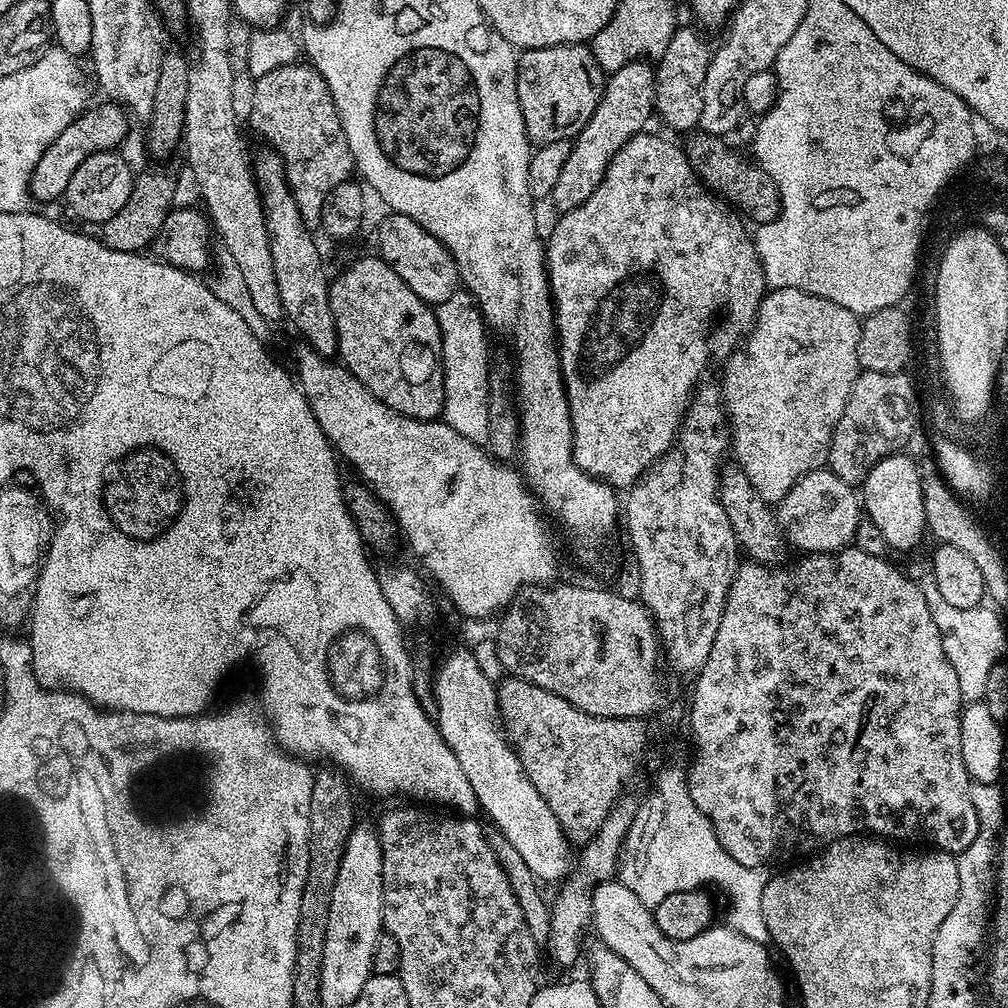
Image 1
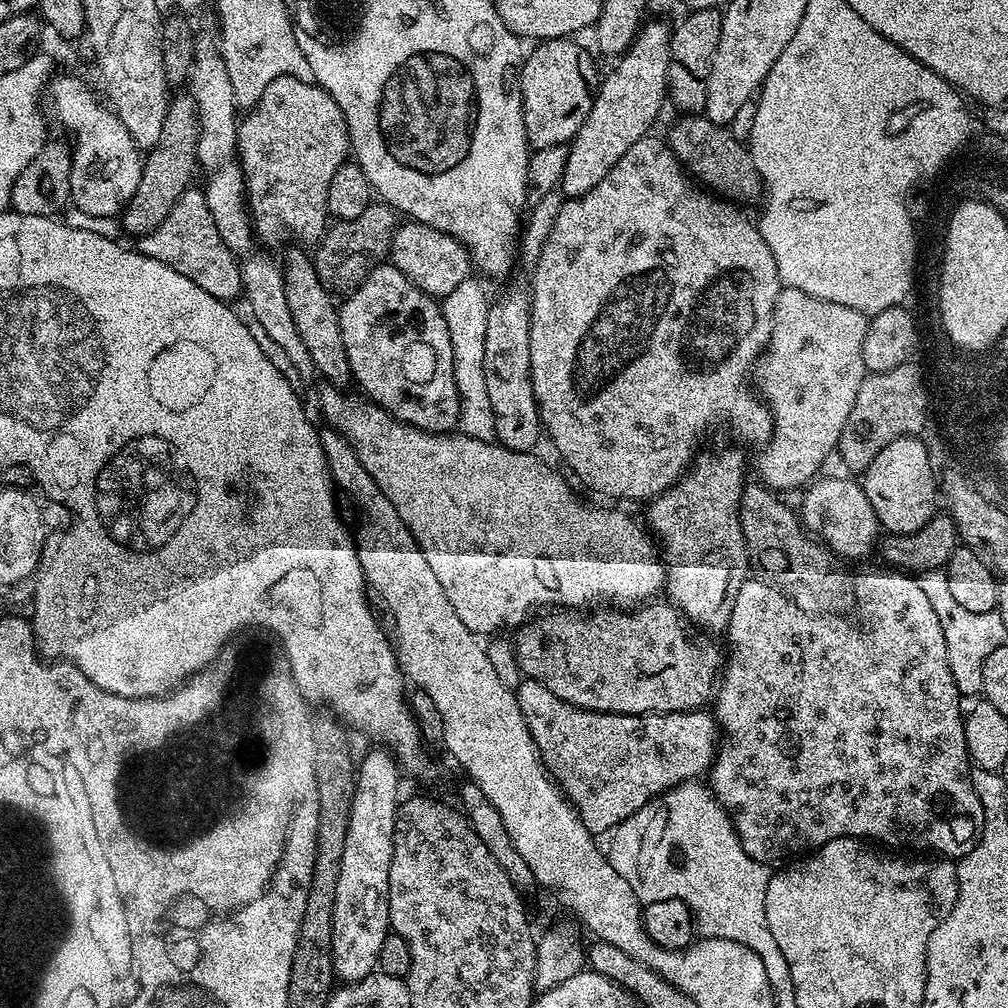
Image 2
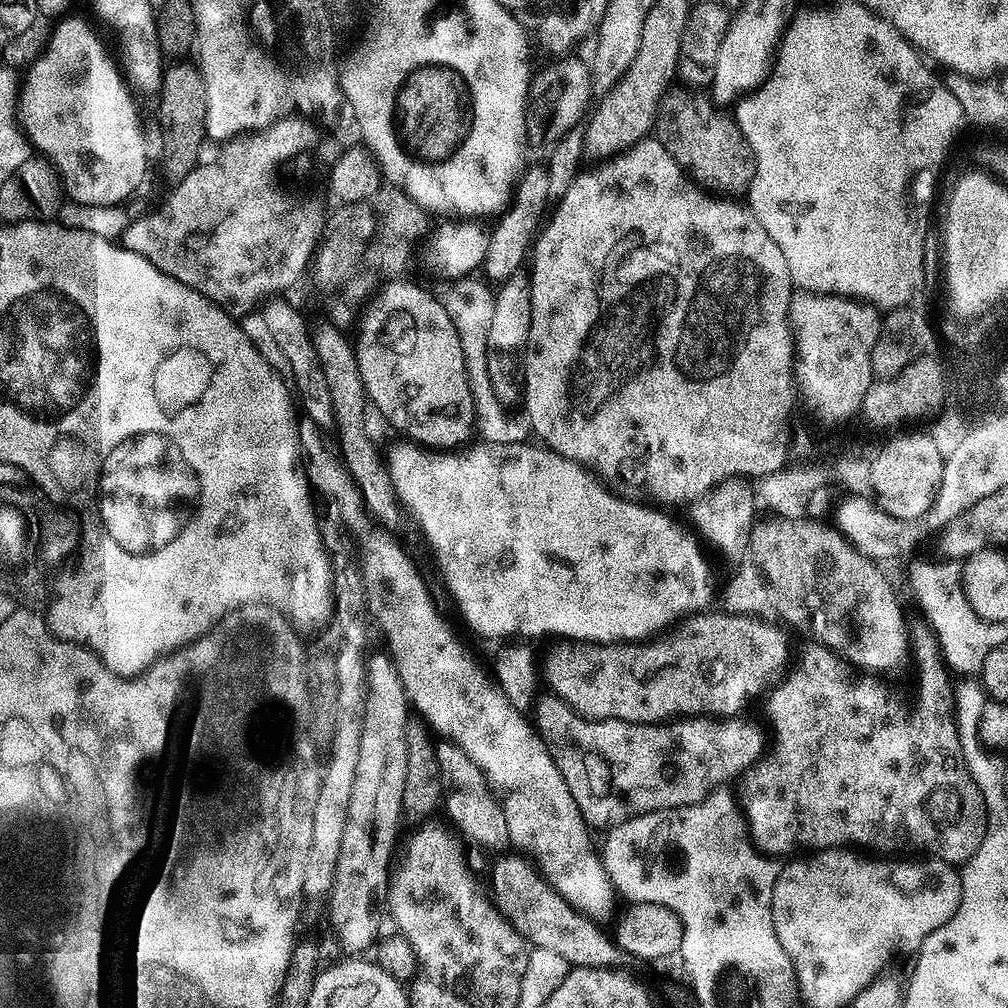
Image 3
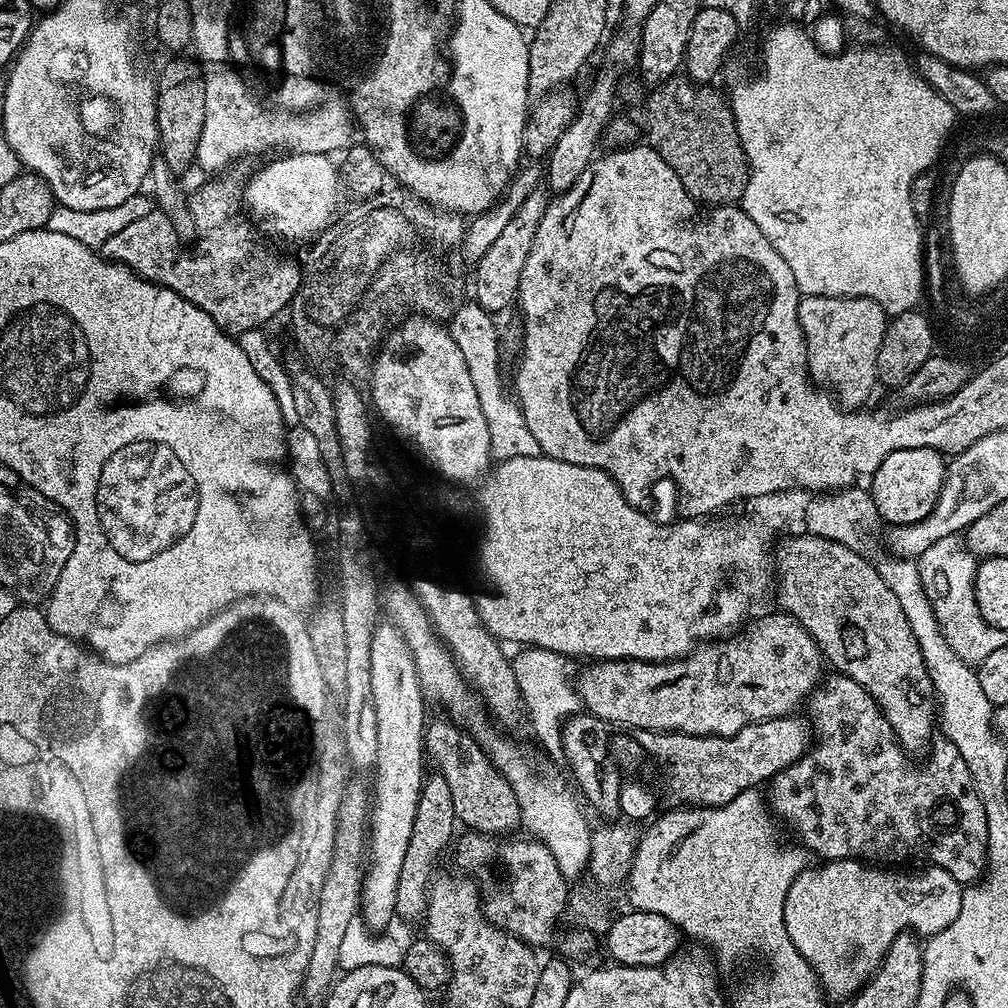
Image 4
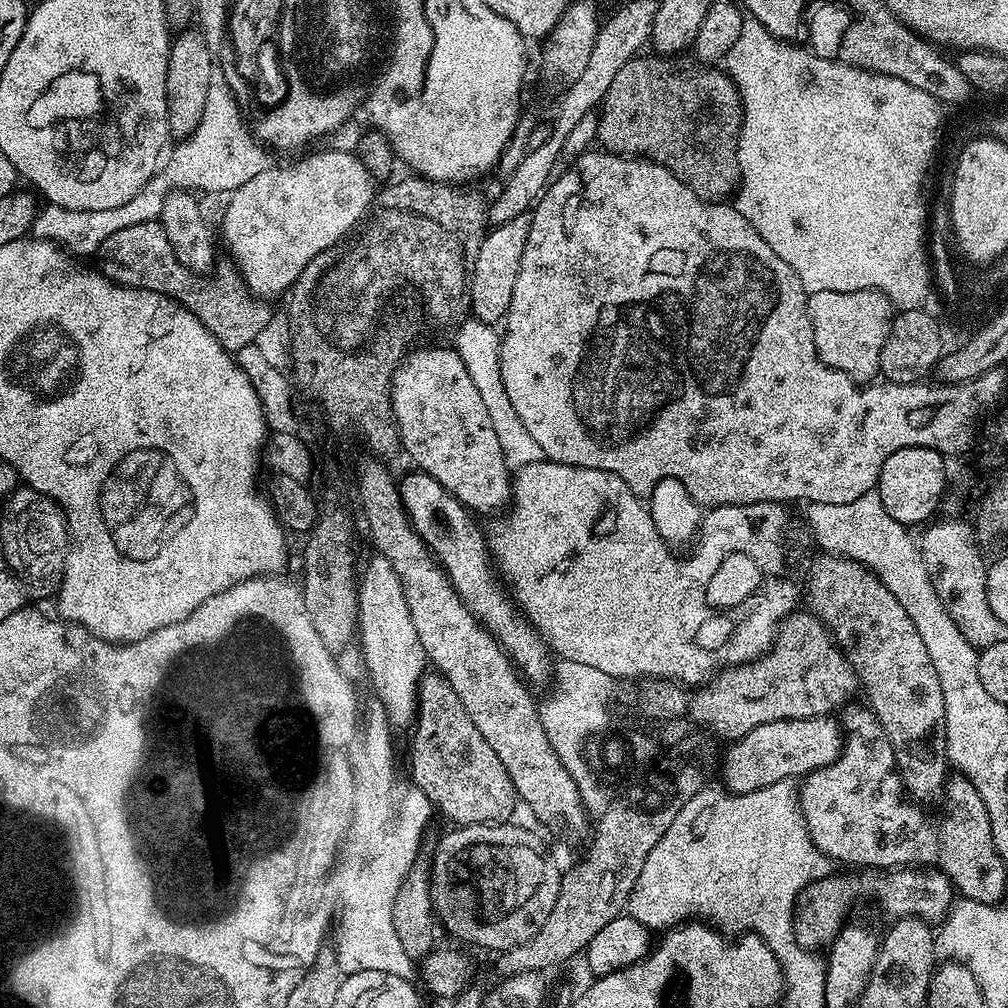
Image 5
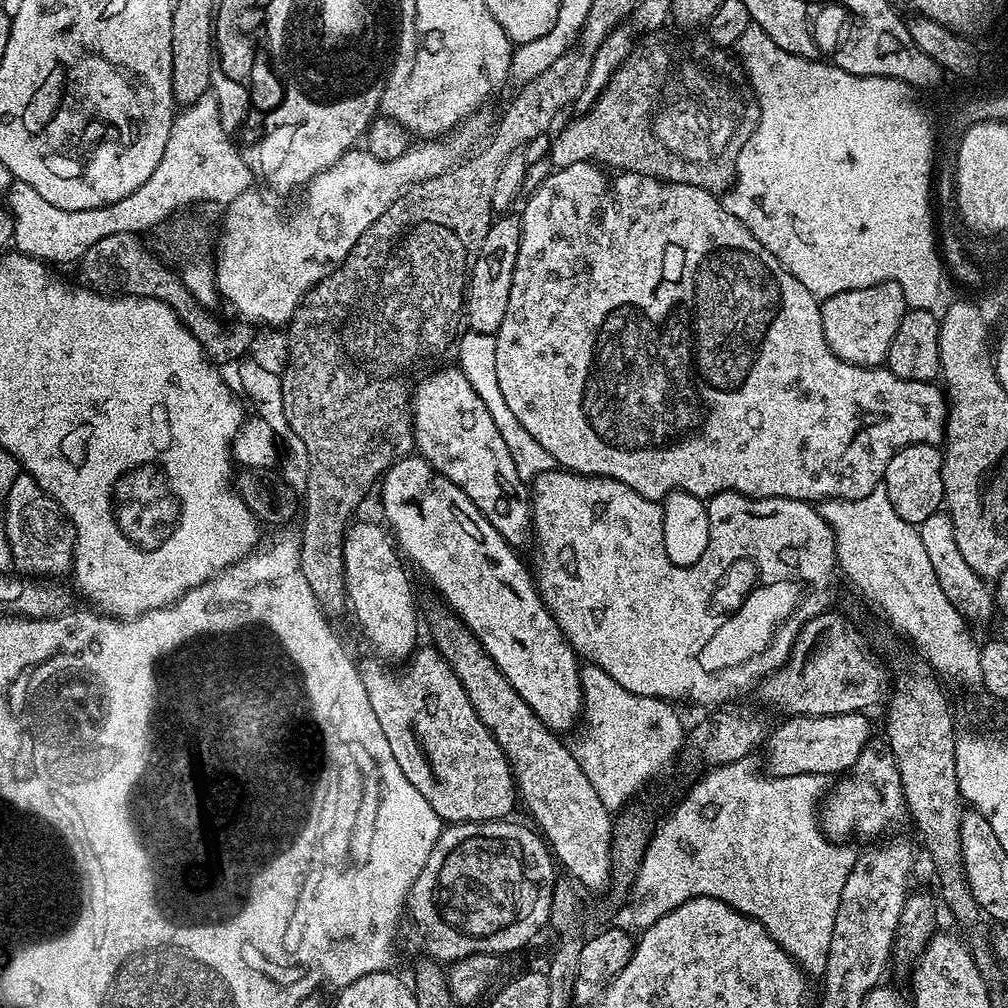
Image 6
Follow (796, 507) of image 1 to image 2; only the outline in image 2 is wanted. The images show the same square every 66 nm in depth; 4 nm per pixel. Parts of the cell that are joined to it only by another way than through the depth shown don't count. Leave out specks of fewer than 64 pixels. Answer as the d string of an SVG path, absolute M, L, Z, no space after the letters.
M821 477L813 481L804 491L802 508L798 510L801 524L828 545L837 557L860 558L877 543L880 527L873 507L866 498L863 487L852 478L830 479Z

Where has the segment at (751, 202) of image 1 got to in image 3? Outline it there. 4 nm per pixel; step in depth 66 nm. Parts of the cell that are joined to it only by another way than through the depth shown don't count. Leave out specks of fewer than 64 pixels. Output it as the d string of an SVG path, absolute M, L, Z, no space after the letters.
M690 90L680 91L684 92L669 91L661 100L654 129L655 135L662 142L662 146L666 146L666 150L678 161L681 168L701 188L724 198L743 197L752 185L752 179L756 173L756 163L740 125L729 113L728 116L724 113L727 111L718 110L717 105L713 104L707 95L695 94Z

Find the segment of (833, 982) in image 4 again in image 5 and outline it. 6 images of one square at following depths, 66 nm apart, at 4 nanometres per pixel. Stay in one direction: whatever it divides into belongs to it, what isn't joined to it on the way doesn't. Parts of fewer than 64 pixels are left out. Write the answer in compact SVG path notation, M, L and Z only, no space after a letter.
M864 870L859 874L860 877L833 874L813 880L800 893L794 919L796 937L803 948L820 950L820 947L831 945L849 919L848 911L855 906L860 892L864 896L873 896L888 918L918 916L921 920L940 922L947 917L954 903L952 881L939 870Z

